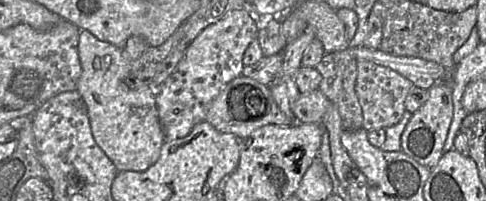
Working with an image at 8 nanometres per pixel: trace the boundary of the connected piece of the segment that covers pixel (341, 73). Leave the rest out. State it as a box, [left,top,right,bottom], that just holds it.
[316,49,363,131]

